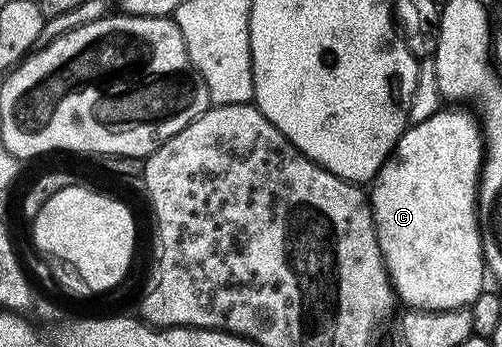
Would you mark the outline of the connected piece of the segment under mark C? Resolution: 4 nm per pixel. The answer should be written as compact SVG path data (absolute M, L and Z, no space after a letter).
M440 112L429 120L424 120L420 125L409 127L396 151L388 157L384 163L384 169L376 175L376 179L370 188L372 202L372 216L376 220L376 233L380 249L384 255L384 261L388 267L388 276L392 279L392 287L396 289L396 295L401 305L417 312L449 312L459 308L471 308L474 301L486 291L484 276L486 277L486 265L484 263L484 234L480 226L480 214L478 211L478 193L482 183L482 173L486 168L486 136L482 131L482 124L468 112Z

